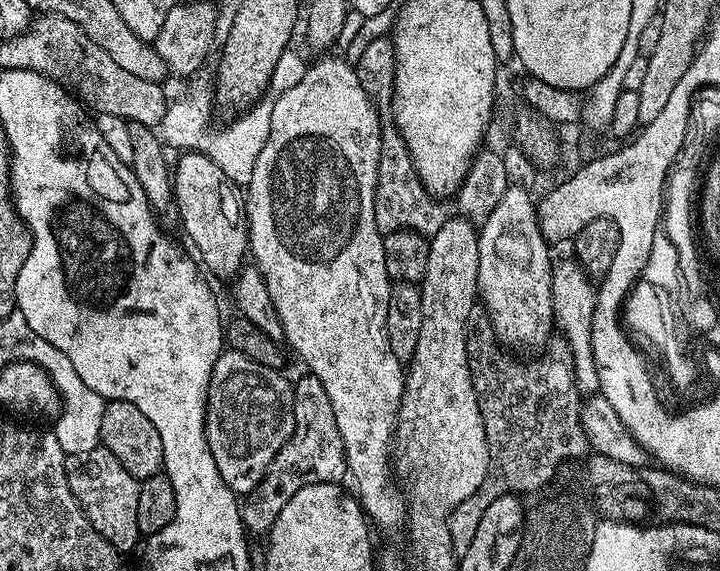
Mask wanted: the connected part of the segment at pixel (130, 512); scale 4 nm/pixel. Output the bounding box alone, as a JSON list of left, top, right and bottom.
[64,446,141,554]

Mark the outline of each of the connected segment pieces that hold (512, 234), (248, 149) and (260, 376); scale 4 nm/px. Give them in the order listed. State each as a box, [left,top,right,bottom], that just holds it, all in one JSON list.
[[476,182,554,349],[158,84,268,186],[204,350,290,494]]

